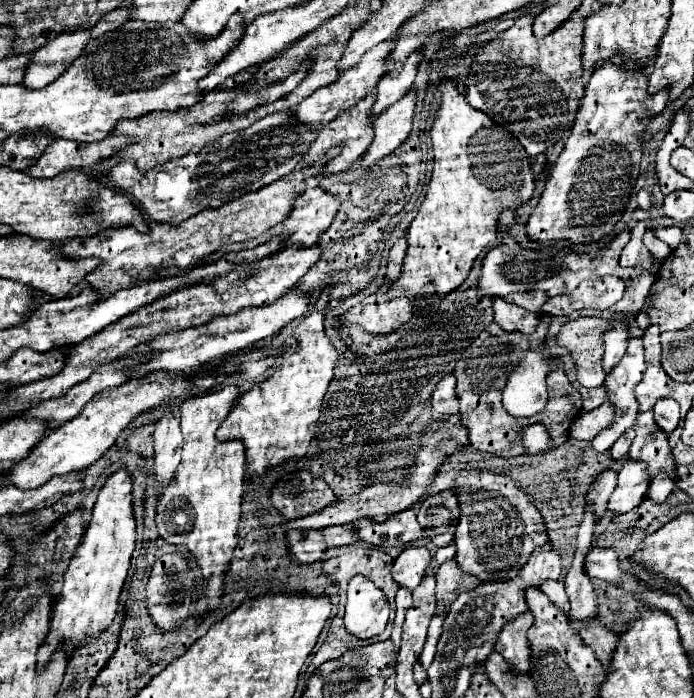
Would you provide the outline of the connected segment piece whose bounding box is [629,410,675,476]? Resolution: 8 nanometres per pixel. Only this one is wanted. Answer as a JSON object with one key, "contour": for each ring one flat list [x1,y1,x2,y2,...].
{"contour":[[639,412,635,416,635,440,631,444,629,456,633,460,643,460,649,466,649,474,657,476,661,470,673,470,675,462,671,456,671,446,667,442,667,434,659,430,653,420,653,412]]}

